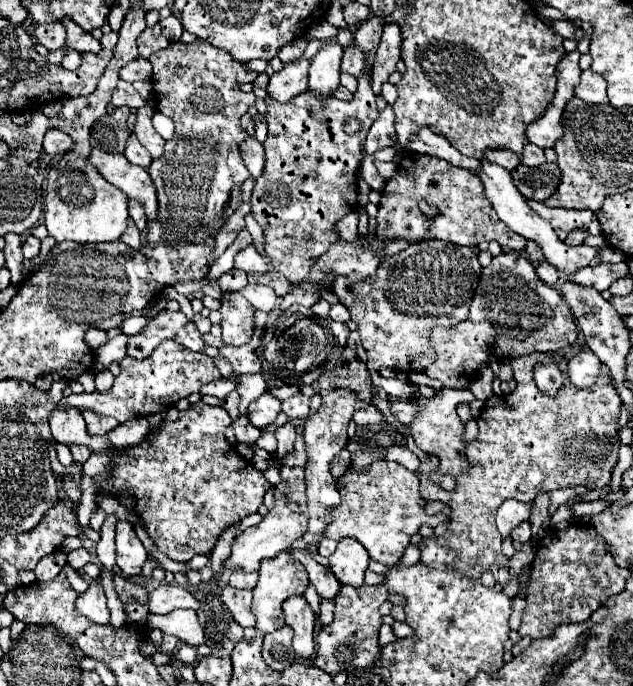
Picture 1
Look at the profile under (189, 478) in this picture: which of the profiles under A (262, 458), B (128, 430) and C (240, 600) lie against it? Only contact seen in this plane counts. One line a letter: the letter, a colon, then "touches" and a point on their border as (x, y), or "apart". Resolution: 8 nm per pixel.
A: touches (255, 467)
B: touches (134, 445)
C: apart

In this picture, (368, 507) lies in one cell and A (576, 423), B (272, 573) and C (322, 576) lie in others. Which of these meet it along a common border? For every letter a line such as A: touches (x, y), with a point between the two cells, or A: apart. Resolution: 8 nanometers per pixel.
A: touches (420, 491)
B: apart
C: apart

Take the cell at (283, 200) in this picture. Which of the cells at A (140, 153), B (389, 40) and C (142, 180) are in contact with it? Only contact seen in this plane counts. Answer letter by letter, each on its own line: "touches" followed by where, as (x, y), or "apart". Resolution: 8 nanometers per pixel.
A: apart
B: touches (371, 87)
C: apart

